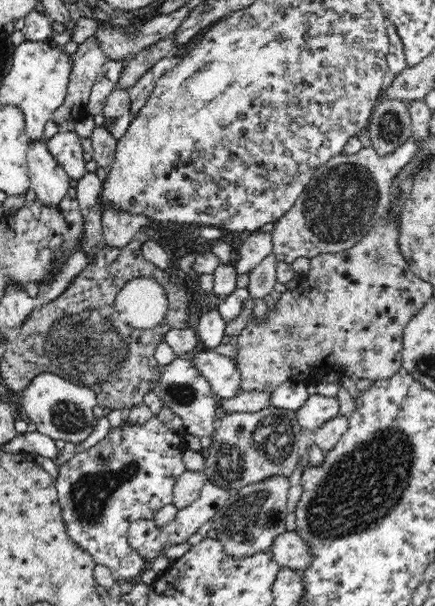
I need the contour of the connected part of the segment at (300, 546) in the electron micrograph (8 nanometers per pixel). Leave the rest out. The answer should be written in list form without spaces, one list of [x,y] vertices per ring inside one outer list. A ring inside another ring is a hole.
[[[286,531],[276,536],[270,549],[272,549],[272,559],[280,563],[280,566],[289,569],[303,570],[314,560],[310,547],[296,531]]]

